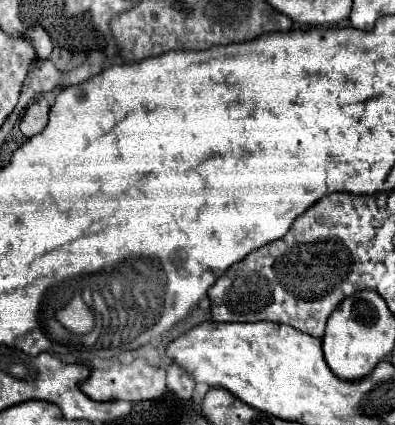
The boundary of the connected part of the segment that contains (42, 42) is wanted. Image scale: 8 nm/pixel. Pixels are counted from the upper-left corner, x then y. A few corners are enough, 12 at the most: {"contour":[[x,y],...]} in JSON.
{"contour":[[41,27],[29,29],[37,57],[49,59],[51,37]]}

